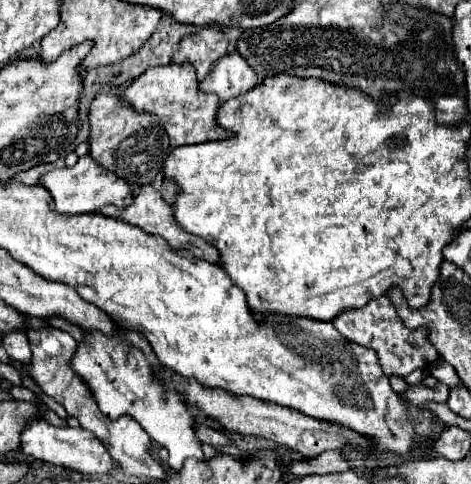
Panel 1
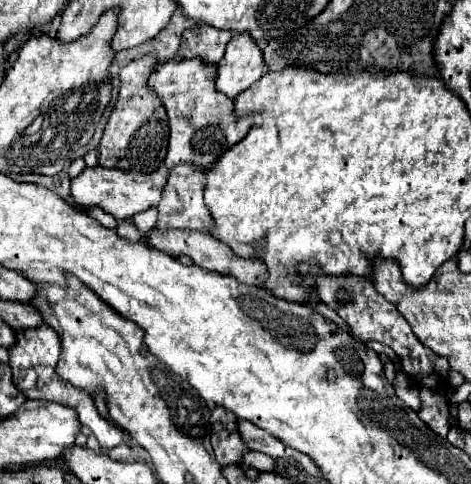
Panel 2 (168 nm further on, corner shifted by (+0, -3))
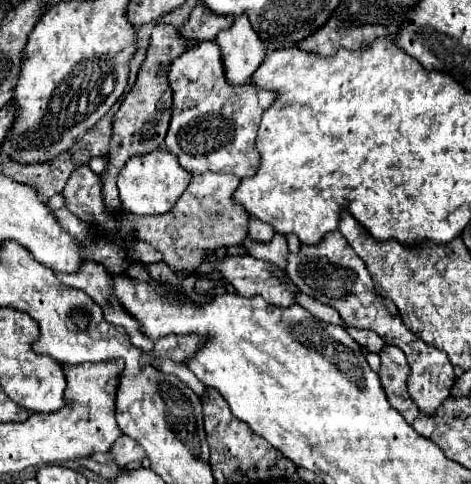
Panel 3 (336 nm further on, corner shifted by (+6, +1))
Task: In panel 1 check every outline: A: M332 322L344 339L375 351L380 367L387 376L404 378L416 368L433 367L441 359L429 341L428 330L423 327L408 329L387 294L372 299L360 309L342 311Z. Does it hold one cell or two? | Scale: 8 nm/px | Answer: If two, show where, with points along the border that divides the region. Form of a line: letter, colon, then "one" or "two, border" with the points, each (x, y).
A: one

